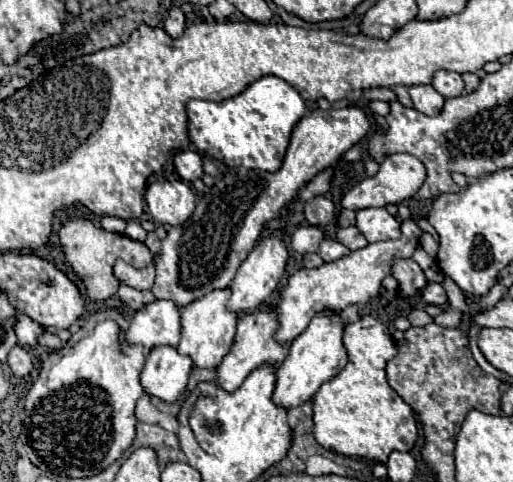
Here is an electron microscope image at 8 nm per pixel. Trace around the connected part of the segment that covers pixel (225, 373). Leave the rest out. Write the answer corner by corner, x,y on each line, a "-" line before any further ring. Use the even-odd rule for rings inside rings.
258,310
258,312
250,312
244,314
238,320
238,328
236,328
236,336
234,336
234,344
230,346
230,352
224,356
222,364
216,368
216,384
226,390
226,392
234,392
244,380
246,376
260,368
260,366
276,366
282,364
282,360
288,354
288,348
278,344
274,340
274,332
278,328
276,322
276,312
274,310

